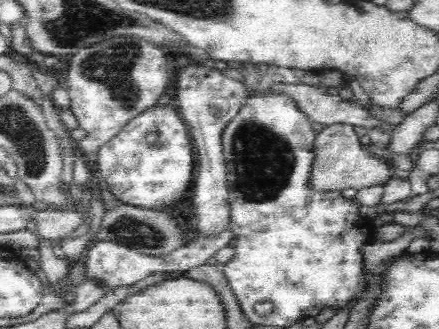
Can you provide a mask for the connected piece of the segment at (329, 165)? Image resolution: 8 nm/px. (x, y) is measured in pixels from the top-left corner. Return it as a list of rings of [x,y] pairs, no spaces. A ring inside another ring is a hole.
[[[333,124],[316,133],[312,143],[312,163],[306,188],[314,193],[331,193],[343,189],[361,189],[381,185],[391,172],[383,160],[366,152],[365,145],[349,124]]]

